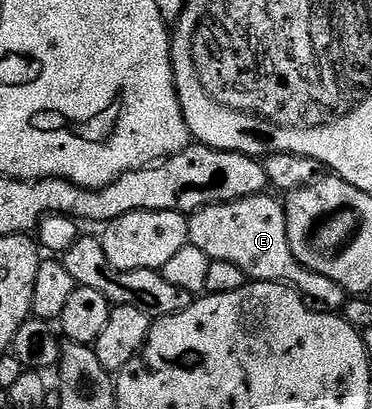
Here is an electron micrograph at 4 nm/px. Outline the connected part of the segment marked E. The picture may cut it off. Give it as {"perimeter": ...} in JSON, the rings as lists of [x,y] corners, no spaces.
{"perimeter":[[[265,193],[239,199],[233,203],[219,203],[195,212],[188,221],[188,241],[202,249],[210,260],[230,261],[238,265],[249,280],[262,283],[286,283],[300,294],[315,310],[336,313],[346,302],[342,285],[306,269],[294,257],[286,233],[284,204]]]}

